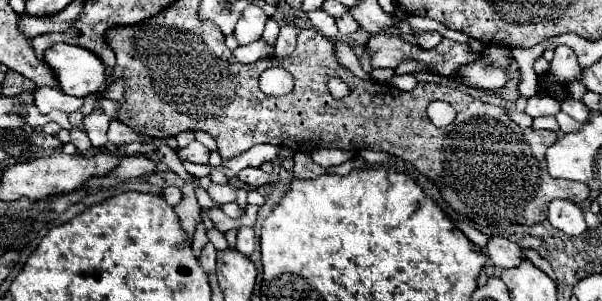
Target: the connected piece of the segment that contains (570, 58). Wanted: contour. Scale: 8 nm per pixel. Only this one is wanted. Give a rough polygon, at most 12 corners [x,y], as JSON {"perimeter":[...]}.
{"perimeter":[[559,45],[547,71],[559,83],[581,79],[571,47]]}

